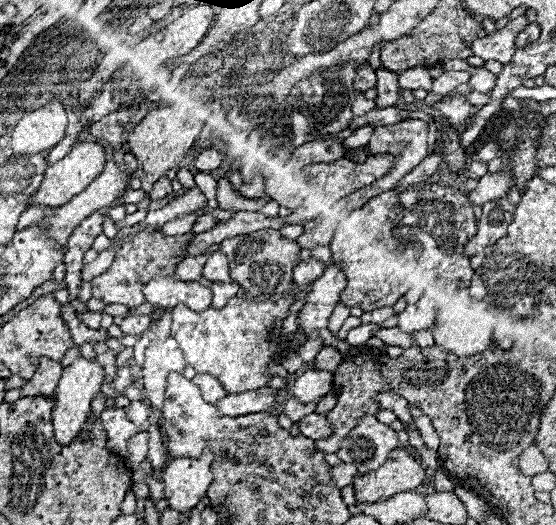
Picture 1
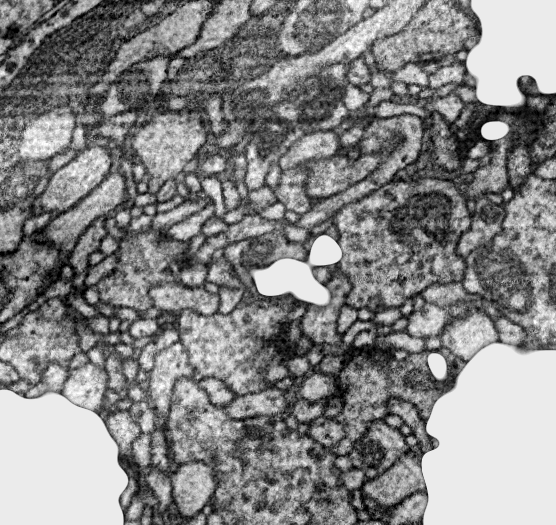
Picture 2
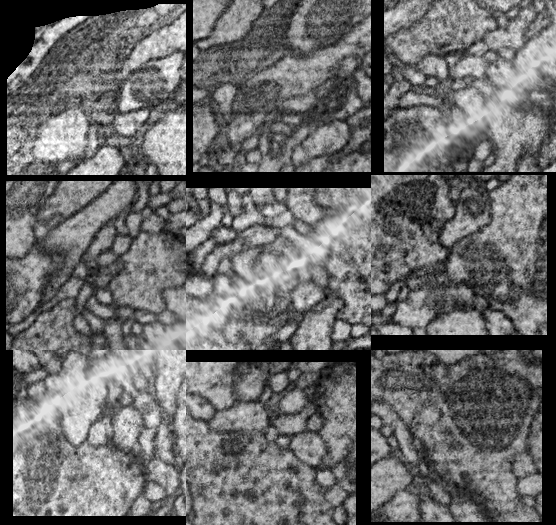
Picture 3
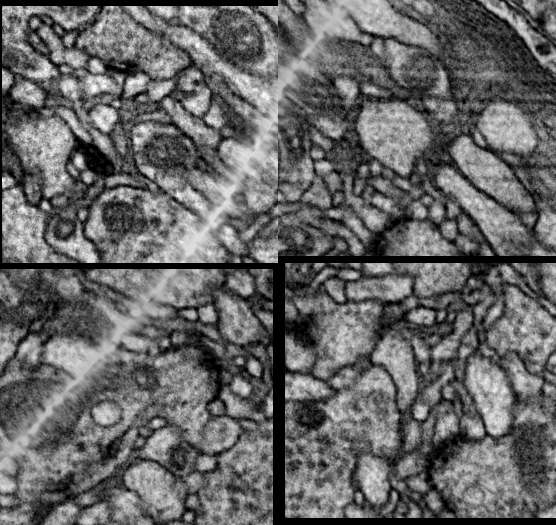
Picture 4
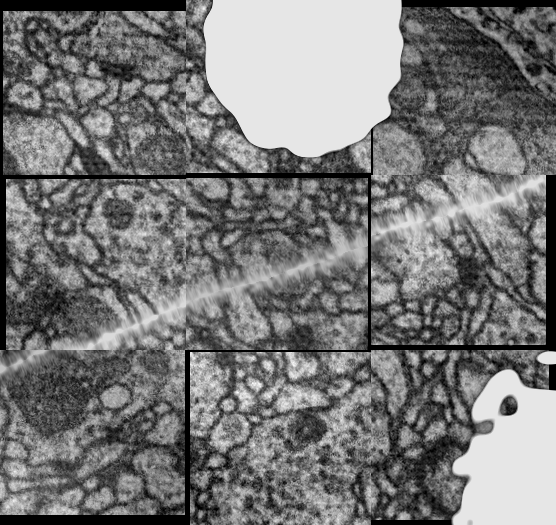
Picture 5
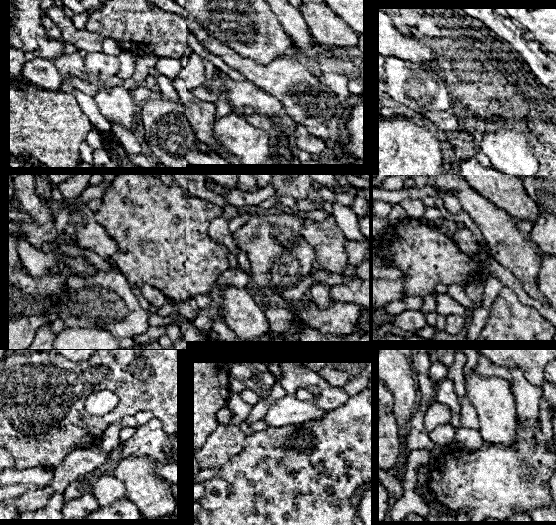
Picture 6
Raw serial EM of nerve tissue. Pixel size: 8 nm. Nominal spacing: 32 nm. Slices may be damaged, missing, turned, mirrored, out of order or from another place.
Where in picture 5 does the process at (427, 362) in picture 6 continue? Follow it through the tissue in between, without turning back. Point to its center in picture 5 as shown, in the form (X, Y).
(413, 358)

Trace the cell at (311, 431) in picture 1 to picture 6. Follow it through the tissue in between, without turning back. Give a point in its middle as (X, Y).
(226, 442)

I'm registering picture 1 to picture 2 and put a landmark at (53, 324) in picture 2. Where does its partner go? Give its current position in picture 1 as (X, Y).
(47, 320)

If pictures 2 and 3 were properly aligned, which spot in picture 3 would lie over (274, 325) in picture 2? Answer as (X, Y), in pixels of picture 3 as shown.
(268, 342)

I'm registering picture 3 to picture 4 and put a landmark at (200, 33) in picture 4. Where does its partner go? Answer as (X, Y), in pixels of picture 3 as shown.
(366, 15)

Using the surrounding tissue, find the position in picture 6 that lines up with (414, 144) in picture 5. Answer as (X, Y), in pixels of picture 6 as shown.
(427, 143)

